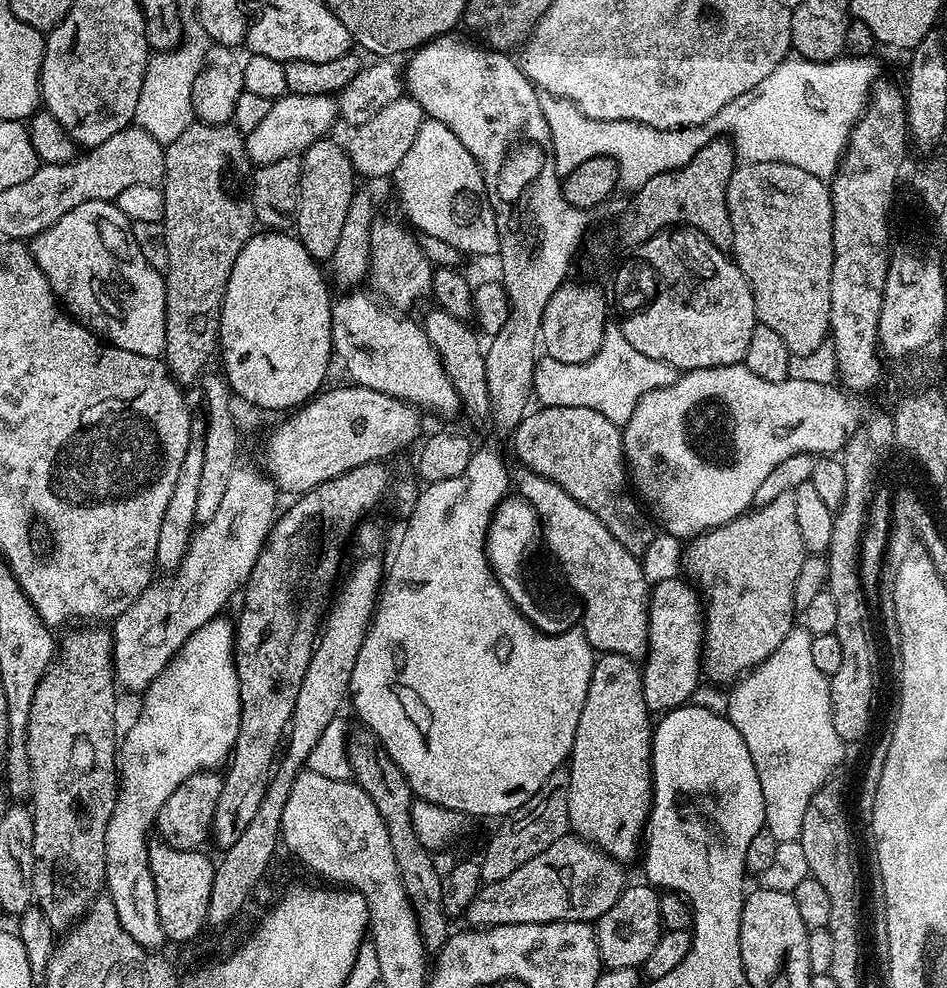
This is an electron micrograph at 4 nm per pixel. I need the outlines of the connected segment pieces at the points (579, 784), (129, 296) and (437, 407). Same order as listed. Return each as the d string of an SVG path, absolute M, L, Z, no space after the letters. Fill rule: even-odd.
M618 653L595 657L590 674L590 690L586 690L586 702L582 706L582 718L578 718L578 730L574 734L574 746L570 763L570 810L568 827L581 840L600 848L615 860L629 862L642 848L644 828L648 823L648 811L652 801L652 733L654 720L643 698L641 665L635 659Z
M95 200L94 202L82 202L82 206L74 206L74 210L70 210L70 214L62 214L62 218L58 218L58 222L54 222L54 226L50 226L45 232L38 233L31 241L30 247L32 257L38 262L42 274L46 274L57 300L60 301L72 319L116 348L130 350L134 354L142 354L143 356L159 357L163 353L166 346L166 290L164 289L164 278L160 270L154 269L149 262L146 262L145 258L142 258L138 244L135 242L135 238L132 237L132 225L129 217L124 216L122 210L118 210L113 201Z
M348 290L337 295L332 302L332 351L344 363L353 385L378 390L382 394L390 394L394 398L404 400L407 404L433 412L436 416L452 416L461 411L460 395L454 382L448 376L444 363L434 350L430 338L426 338L423 327L404 316L395 316L392 312L380 308L381 301L375 295L360 292L364 290Z

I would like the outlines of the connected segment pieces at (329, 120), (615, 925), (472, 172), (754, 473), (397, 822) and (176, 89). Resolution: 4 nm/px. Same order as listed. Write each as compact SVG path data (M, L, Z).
M288 92L273 100L266 118L246 134L244 149L248 151L249 161L256 166L278 162L278 158L287 156L299 157L315 140L325 139L337 120L336 102L332 96Z
M639 882L625 887L623 894L595 921L596 941L600 951L600 963L605 969L634 968L639 969L650 958L654 946L658 946L658 938L662 931L658 902L661 893L651 883Z
M425 119L424 125L416 129L416 135L409 139L406 156L394 170L395 180L396 196L404 207L403 215L417 233L434 234L434 238L458 246L462 254L468 255L469 252L472 256L495 257L499 253L498 226L494 210L488 207L488 195L480 178L478 162L472 161L470 150L466 150L466 146L462 146L462 142L458 142L450 130L442 128L437 120Z
M744 363L718 366L717 368L699 368L693 372L677 375L676 381L670 386L660 390L650 390L650 394L646 394L638 402L638 406L634 406L634 414L630 414L630 418L622 426L624 462L628 466L630 480L634 488L636 484L637 489L635 488L635 491L638 493L639 499L650 509L655 523L662 526L663 531L670 535L679 538L686 538L686 536L688 536L687 538L695 538L701 532L709 532L711 528L721 528L724 524L730 523L731 520L737 520L749 511L756 499L758 486L762 486L762 481L774 471L774 466L778 466L778 462L786 462L786 458L799 452L809 454L839 453L848 443L848 438L853 436L856 429L862 424L860 404L856 400L859 399L853 393L832 382L823 384L822 382L791 379L782 382L766 382L762 378L758 378L758 374L754 374Z
M367 730L351 733L347 741L349 762L352 764L352 773L355 783L378 806L378 814L382 814L382 822L386 822L386 834L390 834L390 850L394 850L394 862L398 862L400 877L408 895L408 901L418 922L420 937L425 949L436 954L447 942L450 935L450 917L444 913L442 906L442 872L436 869L432 861L433 853L422 842L418 842L418 834L414 831L414 818L412 817L413 794L410 782L398 770L398 766L380 747L375 736Z
M185 35L177 48L169 48L148 57L146 74L142 78L142 94L138 94L135 127L146 130L159 144L167 146L189 128L194 122L191 94L194 78L203 68L204 55L209 48L209 41L203 35Z

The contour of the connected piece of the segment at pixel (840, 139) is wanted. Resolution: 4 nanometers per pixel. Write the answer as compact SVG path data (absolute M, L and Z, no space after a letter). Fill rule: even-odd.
M789 54L777 66L774 74L762 78L758 86L734 98L734 102L727 104L710 123L701 124L698 128L655 128L633 120L612 120L612 128L608 128L608 148L612 148L610 159L616 163L619 183L625 184L629 190L635 190L658 174L686 166L690 158L694 158L694 154L702 150L702 146L714 139L712 127L716 127L732 132L728 134L737 153L751 163L782 162L798 166L798 170L806 170L806 174L814 174L814 178L828 182L836 175L852 128L864 113L864 107L868 105L868 94L881 75L879 72L880 64L872 56L845 54L839 60L810 62L801 56Z

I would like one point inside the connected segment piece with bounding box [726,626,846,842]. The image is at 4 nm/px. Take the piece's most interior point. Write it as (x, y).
(782, 708)

